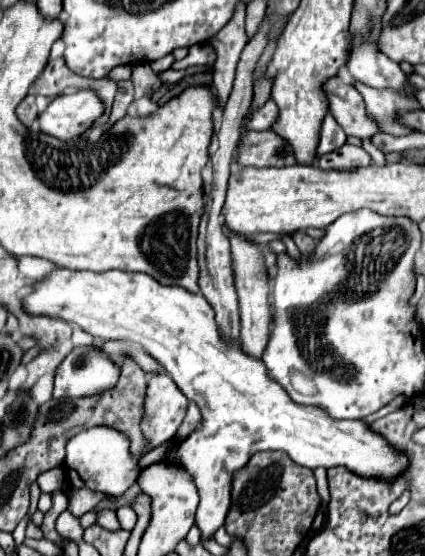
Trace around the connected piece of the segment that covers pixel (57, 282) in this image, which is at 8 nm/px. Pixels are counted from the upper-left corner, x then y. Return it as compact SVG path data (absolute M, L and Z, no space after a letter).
M54 268L32 288L32 294L22 298L22 308L30 316L48 316L72 322L100 340L128 338L142 344L164 366L166 374L176 382L186 398L194 400L200 406L204 426L178 446L176 462L180 462L188 470L198 488L200 504L196 510L196 526L202 540L212 540L216 530L224 524L230 506L232 474L260 450L288 452L288 456L296 464L310 470L346 466L360 476L376 478L396 478L408 464L408 458L404 458L404 454L392 450L392 446L380 434L372 434L372 430L368 430L368 424L364 424L362 420L336 422L336 418L328 418L328 414L324 414L324 410L316 410L316 406L300 406L292 402L292 398L288 398L288 392L266 376L266 366L262 360L246 356L238 344L232 348L226 346L216 328L214 310L202 294L192 294L180 286L162 286L152 276L140 272L114 270L96 274Z

